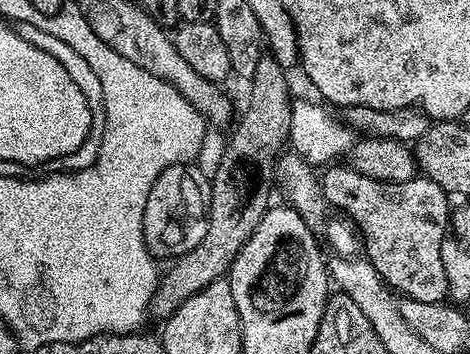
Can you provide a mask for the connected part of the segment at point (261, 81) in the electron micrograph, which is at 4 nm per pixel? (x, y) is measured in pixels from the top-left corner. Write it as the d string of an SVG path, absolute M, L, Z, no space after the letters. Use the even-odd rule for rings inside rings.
M265 53L261 55L258 61L258 69L254 77L247 84L248 87L248 112L240 119L240 128L228 139L228 144L224 147L224 152L220 155L220 164L216 167L216 172L211 172L210 182L212 185L212 196L208 202L208 232L206 237L190 253L179 256L171 264L169 271L165 270L160 278L160 283L156 287L156 298L154 300L154 311L160 314L160 317L172 315L178 305L182 305L184 299L188 299L194 293L206 289L215 279L223 279L228 274L228 269L232 262L238 257L242 245L250 241L254 229L262 221L262 217L268 212L272 195L274 191L274 160L285 150L289 142L290 117L292 116L292 105L294 94L288 88L288 79L286 69L278 65L272 56Z

